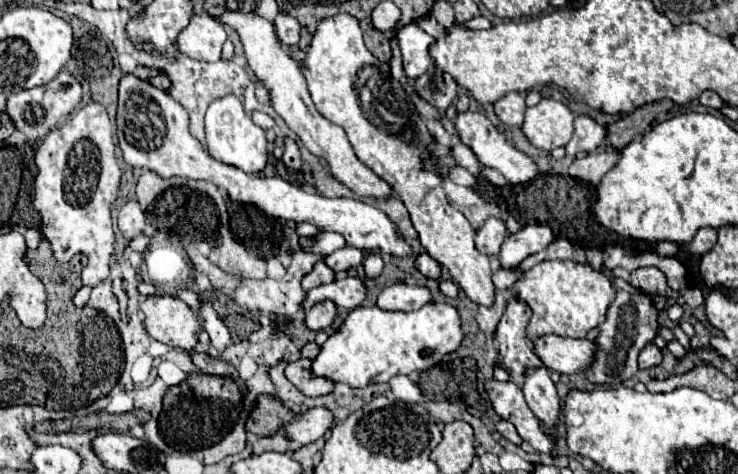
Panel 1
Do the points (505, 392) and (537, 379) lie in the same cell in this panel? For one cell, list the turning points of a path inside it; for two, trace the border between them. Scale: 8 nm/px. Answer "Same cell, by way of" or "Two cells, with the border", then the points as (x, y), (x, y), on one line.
Two cells, with the border (522, 389), (525, 401), (531, 408), (531, 411), (535, 413), (545, 429), (551, 430)

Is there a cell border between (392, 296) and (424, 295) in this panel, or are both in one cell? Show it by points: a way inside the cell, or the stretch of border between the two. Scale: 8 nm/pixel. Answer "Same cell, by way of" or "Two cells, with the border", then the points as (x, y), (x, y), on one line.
Same cell, by way of (391, 294)

